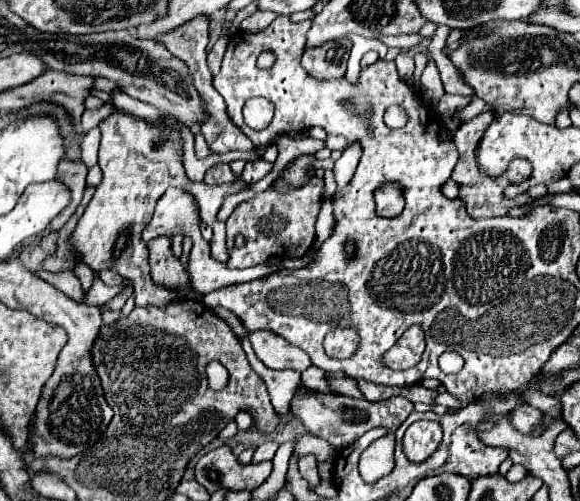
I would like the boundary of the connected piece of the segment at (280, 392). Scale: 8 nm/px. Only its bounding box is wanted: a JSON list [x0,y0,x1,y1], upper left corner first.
[242,338,300,422]

